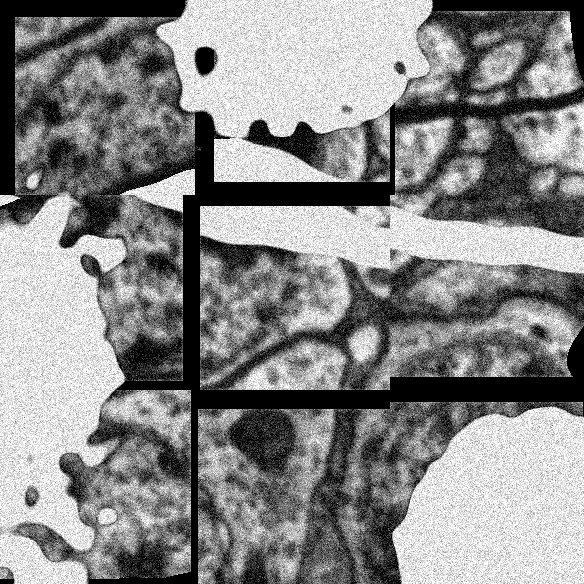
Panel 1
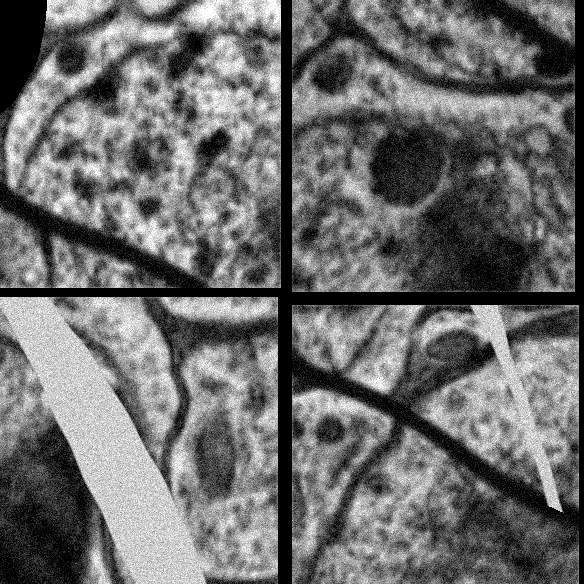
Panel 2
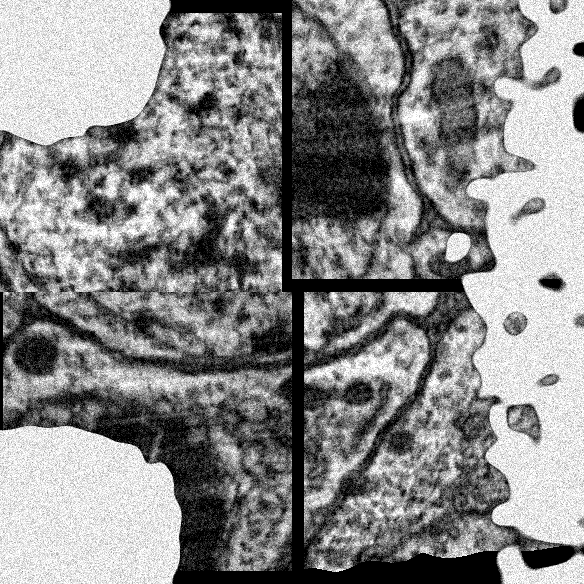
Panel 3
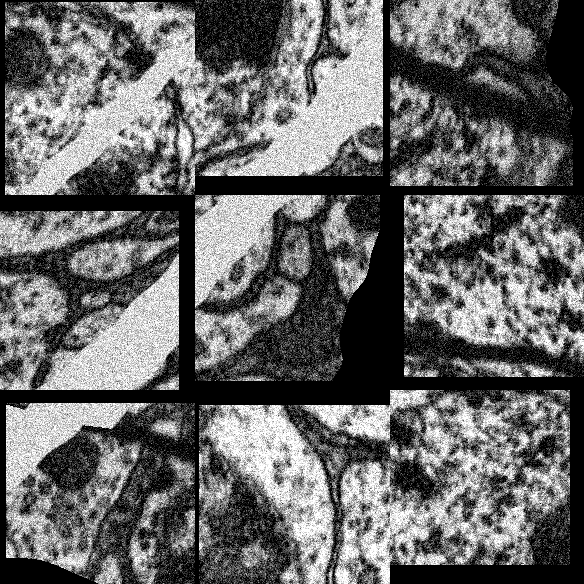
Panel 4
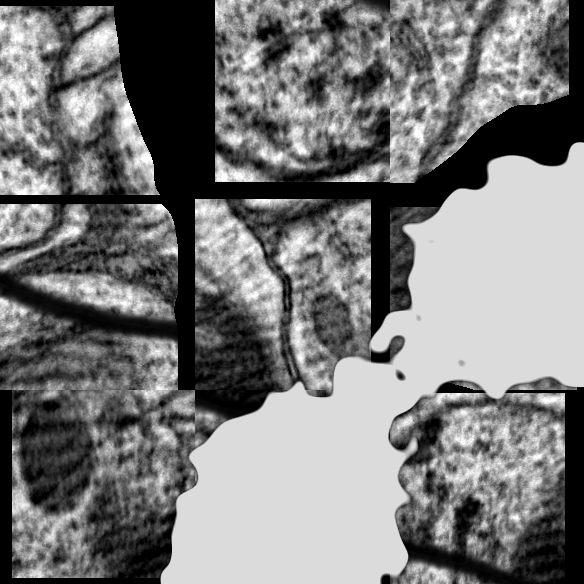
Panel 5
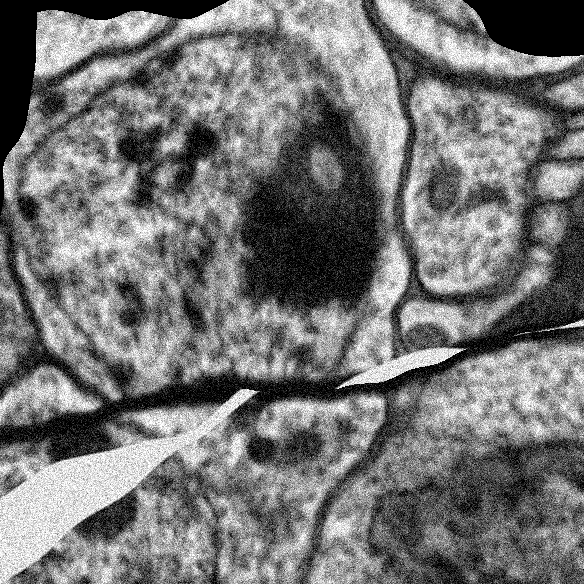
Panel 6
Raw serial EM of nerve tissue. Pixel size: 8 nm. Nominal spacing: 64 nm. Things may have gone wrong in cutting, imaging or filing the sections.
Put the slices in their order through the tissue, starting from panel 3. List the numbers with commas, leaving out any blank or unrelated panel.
3, 2, 5, 6, 4, 1

